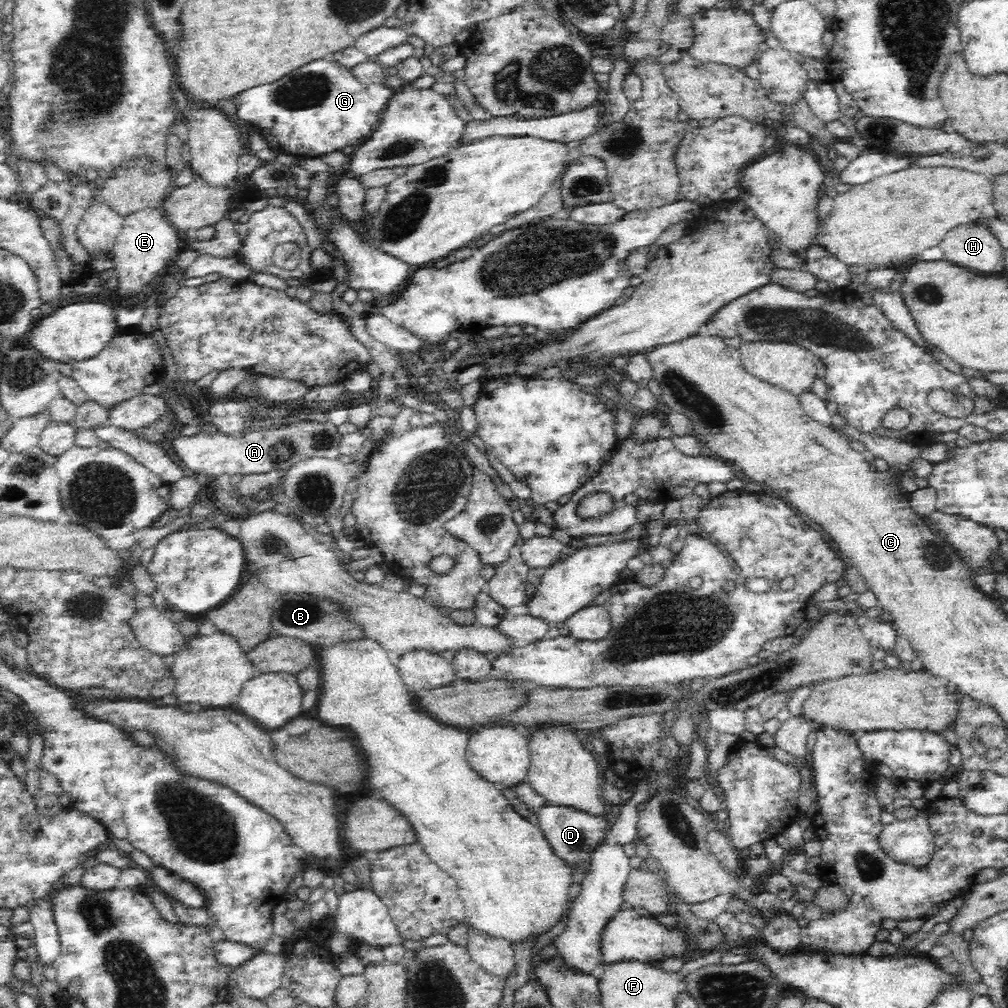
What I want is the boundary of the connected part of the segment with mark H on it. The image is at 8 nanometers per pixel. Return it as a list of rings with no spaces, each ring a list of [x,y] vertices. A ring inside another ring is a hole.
[[[970,222],[956,226],[940,242],[944,258],[976,273],[991,275],[1004,271],[1005,248],[989,224]]]

